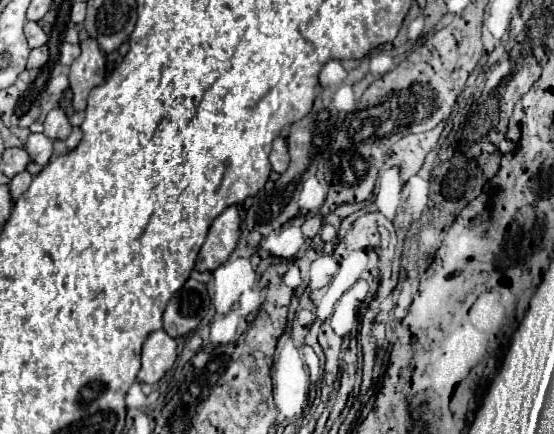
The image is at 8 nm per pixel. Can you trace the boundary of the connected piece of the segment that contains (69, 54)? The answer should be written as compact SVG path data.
M62 43L62 48L60 48L60 60L70 60L70 64L80 56L80 46L70 43Z

